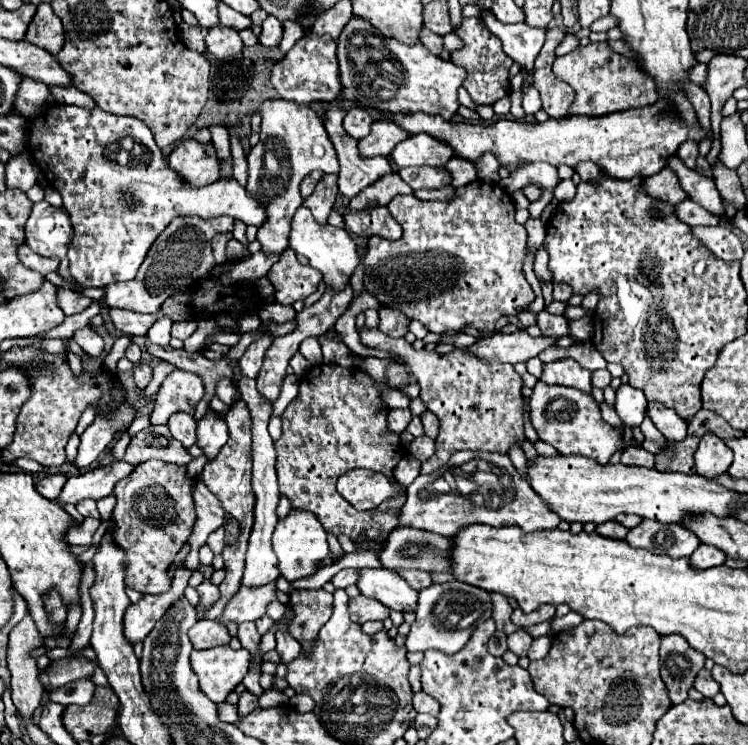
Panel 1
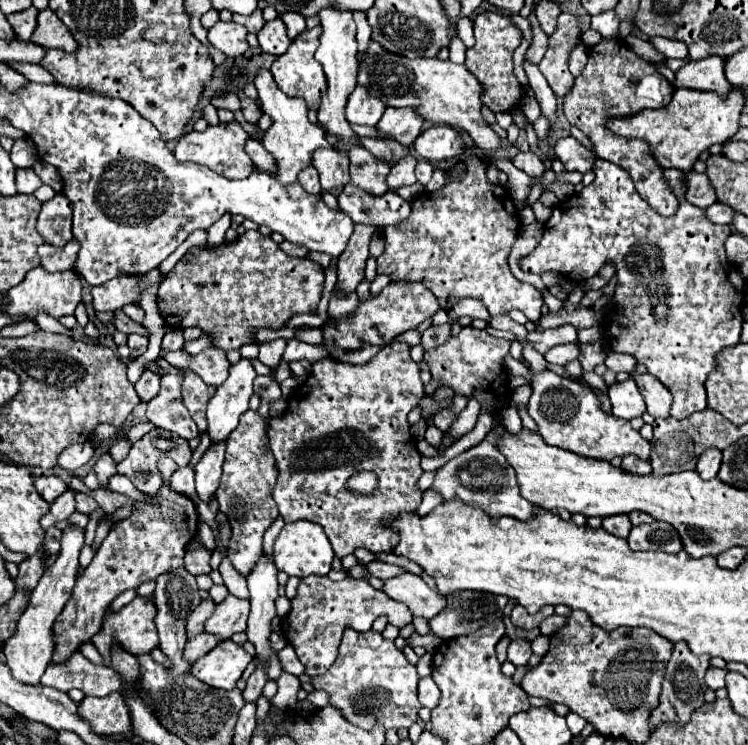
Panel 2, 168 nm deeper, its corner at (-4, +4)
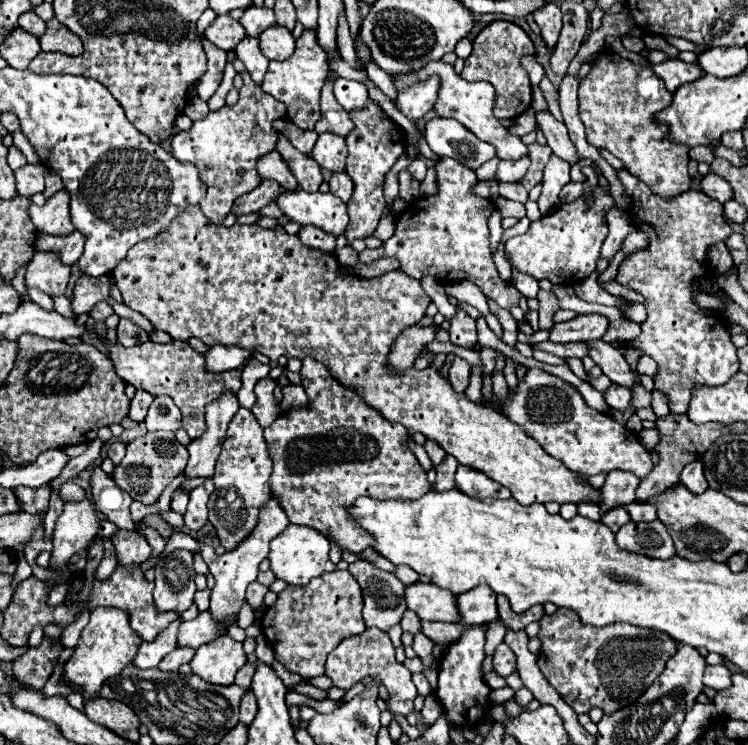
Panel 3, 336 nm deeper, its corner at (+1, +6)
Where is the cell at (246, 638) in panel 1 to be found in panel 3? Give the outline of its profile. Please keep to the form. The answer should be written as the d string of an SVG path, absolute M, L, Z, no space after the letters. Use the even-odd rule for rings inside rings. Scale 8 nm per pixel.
M248 689L240 701L240 721L248 725L256 717L256 713L258 713L258 703L256 703L254 693Z

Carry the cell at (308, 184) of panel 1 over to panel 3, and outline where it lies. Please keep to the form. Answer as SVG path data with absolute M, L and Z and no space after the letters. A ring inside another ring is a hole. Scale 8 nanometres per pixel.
M278 132L278 139L276 139L276 150L282 159L288 163L292 175L298 179L300 189L304 189L308 193L318 191L318 187L324 179L322 179L320 165L316 165L316 161L310 155L304 155L292 147L292 143L281 132Z

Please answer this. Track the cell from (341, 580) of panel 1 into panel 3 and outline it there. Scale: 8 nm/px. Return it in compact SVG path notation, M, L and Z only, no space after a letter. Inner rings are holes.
M396 565L394 567L394 575L404 583L404 585L412 585L418 579L418 573L414 569L408 569L406 565Z

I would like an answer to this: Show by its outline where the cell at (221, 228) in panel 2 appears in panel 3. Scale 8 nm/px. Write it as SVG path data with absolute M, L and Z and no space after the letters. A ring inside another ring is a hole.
M244 73L242 79L244 79L244 87L240 89L240 99L238 99L238 103L234 107L222 107L220 111L208 113L206 119L196 121L188 131L180 131L178 135L172 137L172 155L178 161L192 161L192 163L196 163L196 167L200 169L200 177L204 177L208 193L204 197L204 201L200 203L200 207L202 207L202 213L214 225L220 225L226 219L226 215L230 213L232 203L234 203L236 197L240 197L242 193L252 191L262 181L258 177L258 173L256 173L256 159L260 155L268 153L268 151L274 151L276 131L272 129L272 121L286 115L286 105L276 101L274 97L266 95L260 87L256 89L254 81L250 79L248 73Z

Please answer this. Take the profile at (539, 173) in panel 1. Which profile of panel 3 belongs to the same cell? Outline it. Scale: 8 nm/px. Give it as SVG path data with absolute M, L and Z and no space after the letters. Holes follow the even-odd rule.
M524 155L516 161L508 159L508 161L500 161L498 165L498 171L496 171L496 181L520 181L526 171L530 167L530 157Z

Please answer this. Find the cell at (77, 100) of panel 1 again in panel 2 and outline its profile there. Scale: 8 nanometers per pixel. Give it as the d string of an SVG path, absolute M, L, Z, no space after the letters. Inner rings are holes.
M5 61L5 65L9 65L11 69L15 69L21 75L25 75L33 83L55 83L53 75L49 71L45 71L41 65L33 65L33 63L11 63L11 61Z

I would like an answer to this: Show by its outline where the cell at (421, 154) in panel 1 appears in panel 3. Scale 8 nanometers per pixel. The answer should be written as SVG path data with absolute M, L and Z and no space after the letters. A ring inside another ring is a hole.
M430 119L426 123L424 139L438 157L452 157L472 169L478 169L496 157L496 149L490 143L480 141L472 131L452 119Z

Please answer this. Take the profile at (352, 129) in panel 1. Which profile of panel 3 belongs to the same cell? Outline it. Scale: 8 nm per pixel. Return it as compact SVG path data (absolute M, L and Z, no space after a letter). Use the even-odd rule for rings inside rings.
M342 79L336 81L334 85L334 95L336 95L336 101L350 113L350 111L356 111L356 109L364 109L368 103L370 103L370 97L368 97L368 89L366 85L358 83L358 81L348 81L348 79Z

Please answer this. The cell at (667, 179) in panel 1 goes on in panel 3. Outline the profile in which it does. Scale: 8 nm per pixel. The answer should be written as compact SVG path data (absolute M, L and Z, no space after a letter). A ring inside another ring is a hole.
M716 173L704 175L702 181L700 181L700 187L702 187L702 191L704 191L710 199L716 199L716 201L720 201L720 203L732 199L732 189L730 189L730 185L728 185L720 175L716 175Z

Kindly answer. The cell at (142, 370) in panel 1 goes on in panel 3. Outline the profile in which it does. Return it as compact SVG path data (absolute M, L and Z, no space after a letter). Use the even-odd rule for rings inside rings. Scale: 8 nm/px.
M138 389L138 391L134 393L134 397L132 397L132 405L130 405L128 417L134 419L134 421L142 421L142 419L146 417L146 411L148 411L148 405L152 403L152 399L154 399L154 397L152 397L148 391Z

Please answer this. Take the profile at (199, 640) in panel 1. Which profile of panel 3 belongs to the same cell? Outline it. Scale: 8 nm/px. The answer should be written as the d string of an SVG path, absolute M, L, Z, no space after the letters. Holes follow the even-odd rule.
M178 647L178 649L174 649L172 653L168 653L168 657L164 657L164 661L160 661L160 669L162 671L178 671L178 667L182 665L182 663L190 663L190 659L194 657L194 651L196 649L192 649L192 647Z

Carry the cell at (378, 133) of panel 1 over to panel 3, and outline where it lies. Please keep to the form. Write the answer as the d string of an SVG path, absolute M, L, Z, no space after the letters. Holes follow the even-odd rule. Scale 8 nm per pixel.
M436 77L424 81L422 85L412 85L406 91L400 91L394 105L396 109L406 115L412 123L416 123L418 119L422 119L432 105L436 103L436 93L438 93L438 81Z

